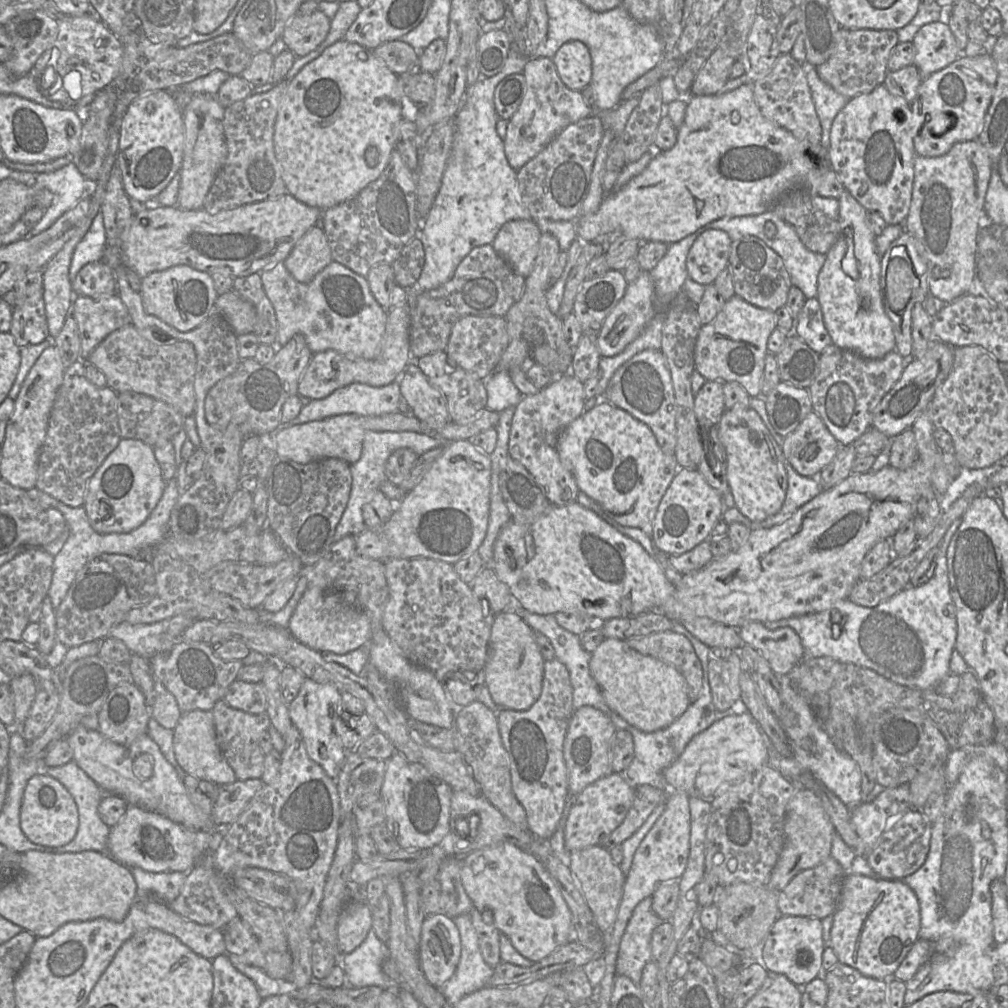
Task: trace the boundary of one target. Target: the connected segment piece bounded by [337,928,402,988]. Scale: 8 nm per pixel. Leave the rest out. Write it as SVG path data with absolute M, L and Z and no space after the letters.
M371 928L363 942L353 951L341 955L337 964L343 968L346 985L355 988L402 988L402 985L393 984L382 971L387 958L387 946Z

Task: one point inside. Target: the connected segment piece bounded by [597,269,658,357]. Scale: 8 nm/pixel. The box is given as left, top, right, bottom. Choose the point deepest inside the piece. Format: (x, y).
(625, 322)

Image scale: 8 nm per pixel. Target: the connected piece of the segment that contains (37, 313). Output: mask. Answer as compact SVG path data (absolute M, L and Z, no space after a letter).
M41 292L27 299L16 299L9 332L19 348L40 344L49 338L45 303Z

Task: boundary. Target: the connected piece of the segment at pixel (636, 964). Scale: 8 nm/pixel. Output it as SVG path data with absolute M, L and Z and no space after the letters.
M646 897L636 905L620 941L615 966L616 975L627 976L634 984L640 984L644 966L653 959L650 945L652 932L662 922L663 920L652 910L652 897Z

